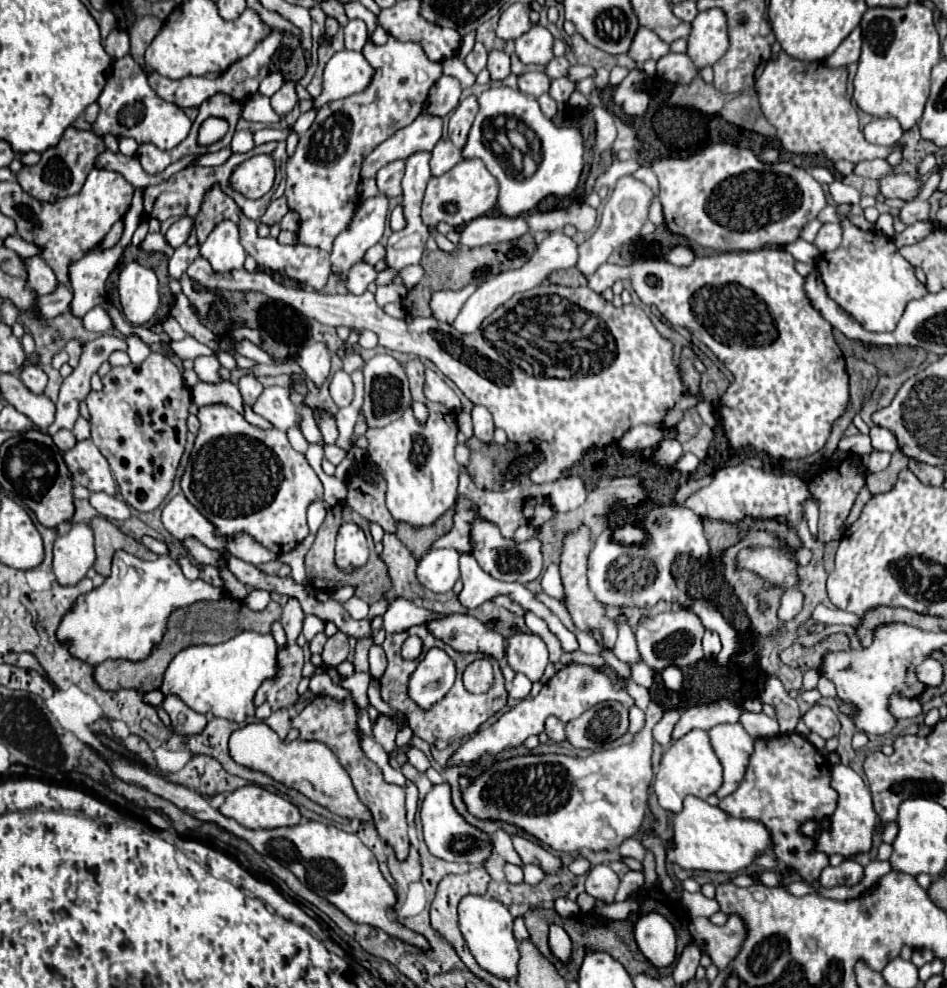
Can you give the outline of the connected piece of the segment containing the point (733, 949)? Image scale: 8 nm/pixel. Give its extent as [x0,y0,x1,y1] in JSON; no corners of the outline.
[690,914,746,970]

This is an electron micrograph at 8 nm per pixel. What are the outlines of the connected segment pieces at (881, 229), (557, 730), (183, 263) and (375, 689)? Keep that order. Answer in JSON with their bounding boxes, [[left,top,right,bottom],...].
[[874,214,894,238],[544,716,566,742],[168,246,198,280],[368,676,398,718]]

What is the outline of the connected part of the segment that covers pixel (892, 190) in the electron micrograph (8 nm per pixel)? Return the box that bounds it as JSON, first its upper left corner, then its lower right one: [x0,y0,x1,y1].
[880,174,922,202]

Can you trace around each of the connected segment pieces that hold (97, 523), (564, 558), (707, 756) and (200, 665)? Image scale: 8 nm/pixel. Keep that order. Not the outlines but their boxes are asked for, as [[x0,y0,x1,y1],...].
[[90,516,156,576],[560,526,616,646],[654,730,722,812],[162,632,278,722]]

